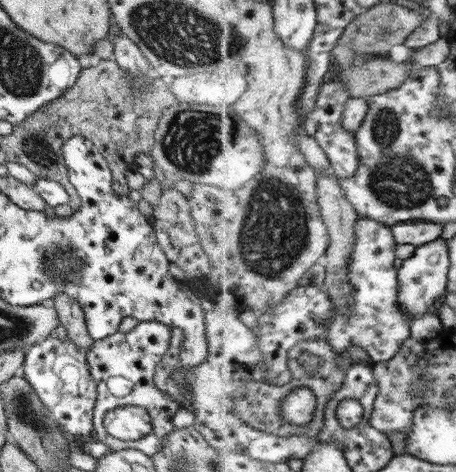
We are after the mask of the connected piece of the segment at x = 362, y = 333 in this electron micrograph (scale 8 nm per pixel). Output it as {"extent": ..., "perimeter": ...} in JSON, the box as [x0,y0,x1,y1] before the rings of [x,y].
{"extent":[327,217,415,364],"perimeter":[[[360,217],[356,224],[356,248],[349,266],[349,277],[355,294],[351,302],[353,316],[343,315],[334,308],[334,324],[328,328],[327,341],[337,352],[358,346],[375,364],[394,358],[411,338],[411,323],[415,320],[399,303],[399,269],[396,268],[396,250],[399,248],[391,227]]]}

